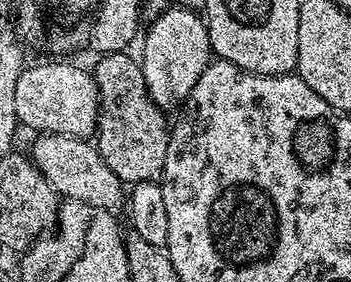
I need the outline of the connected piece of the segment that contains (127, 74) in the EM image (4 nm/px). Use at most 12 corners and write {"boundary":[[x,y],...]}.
{"boundary":[[128,50],[100,56],[95,146],[126,185],[160,180],[171,130]]}

